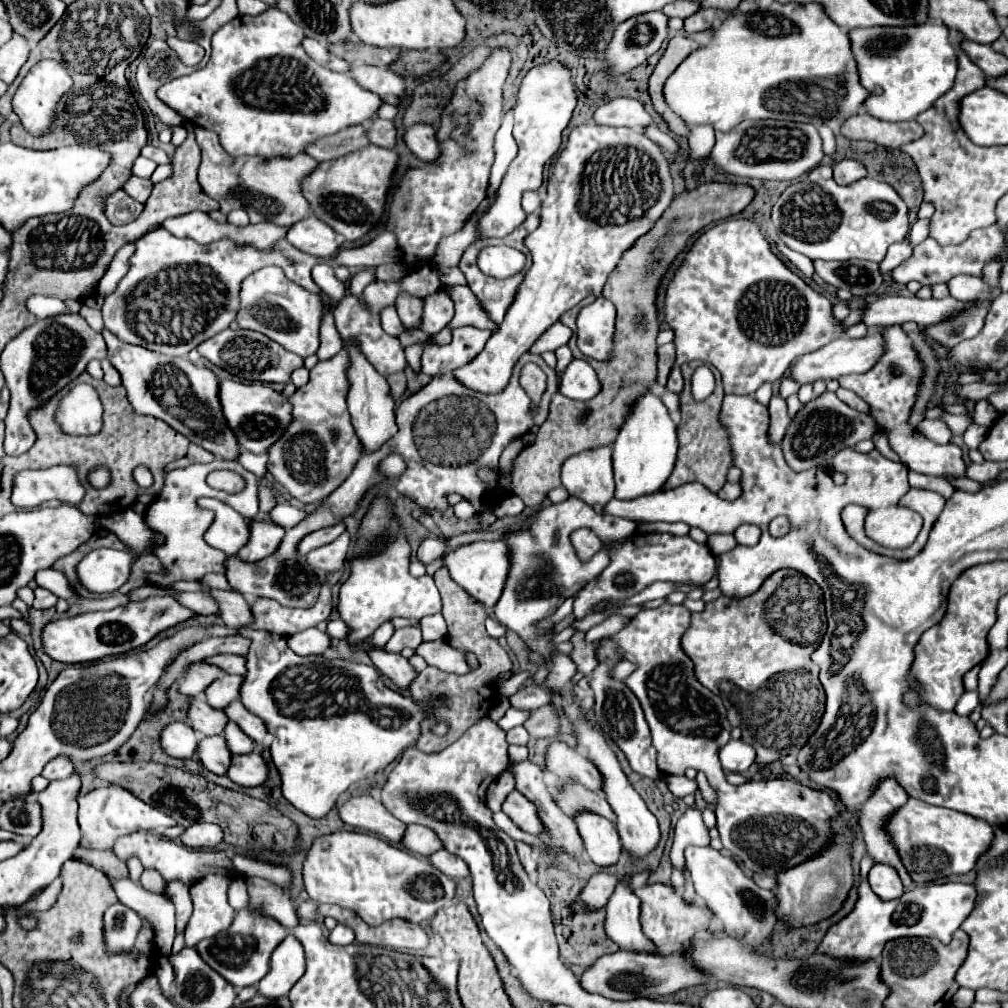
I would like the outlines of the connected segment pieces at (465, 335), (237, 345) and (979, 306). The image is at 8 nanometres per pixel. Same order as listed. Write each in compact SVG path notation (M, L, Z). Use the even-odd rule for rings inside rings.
M473 326L457 327L451 331L451 343L449 345L435 345L429 343L427 333L403 333L401 335L401 345L409 347L415 343L423 345L423 373L429 377L437 375L449 375L453 369L459 369L461 365L467 365L473 361L481 349L485 347L485 341L493 332L490 330L481 330ZM469 333L477 333L477 337L469 337Z
M225 329L219 335L203 341L197 351L211 361L213 365L229 371L231 375L247 381L265 381L265 383L289 383L291 373L297 367L303 367L303 359L295 353L285 351L281 345L257 331L247 329Z
M973 301L973 313L957 313L953 321L941 321L941 325L923 327L925 337L935 339L943 347L955 347L957 343L975 337L989 311L989 301Z

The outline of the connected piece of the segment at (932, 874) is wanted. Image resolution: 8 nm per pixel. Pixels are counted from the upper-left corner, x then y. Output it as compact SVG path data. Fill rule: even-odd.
M909 799L887 823L893 843L899 849L903 865L915 883L937 881L949 875L965 875L977 867L979 857L991 847L995 829L975 817L959 811L929 805L919 799Z

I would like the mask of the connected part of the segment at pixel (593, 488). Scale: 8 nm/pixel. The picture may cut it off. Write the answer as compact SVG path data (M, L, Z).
M611 447L583 451L569 457L561 469L561 483L571 493L589 505L613 499L613 469Z

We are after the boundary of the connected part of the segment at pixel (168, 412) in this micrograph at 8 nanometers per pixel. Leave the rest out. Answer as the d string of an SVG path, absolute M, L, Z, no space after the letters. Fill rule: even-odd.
M107 329L101 333L109 349L109 361L121 373L129 401L137 413L159 417L175 431L185 435L191 443L207 449L219 459L237 461L241 447L237 445L233 431L229 431L225 425L225 415L221 413L219 401L219 379L211 369L193 365L185 357L167 357L145 347L125 343Z

